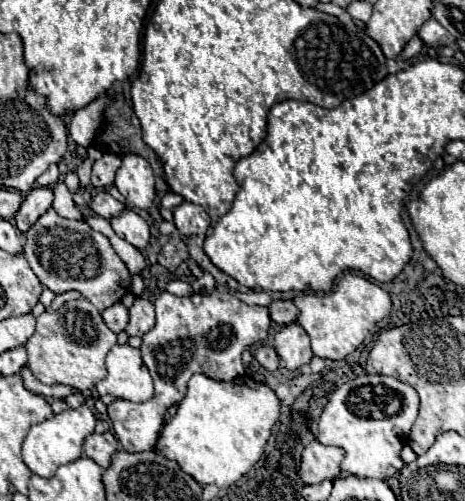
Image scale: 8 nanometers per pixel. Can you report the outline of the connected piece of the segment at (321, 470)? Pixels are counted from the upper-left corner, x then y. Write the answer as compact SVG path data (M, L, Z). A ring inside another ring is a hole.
M318 441L306 445L302 453L300 479L306 485L322 483L326 479L336 479L340 475L340 461L344 459L344 451L340 447L326 447Z

